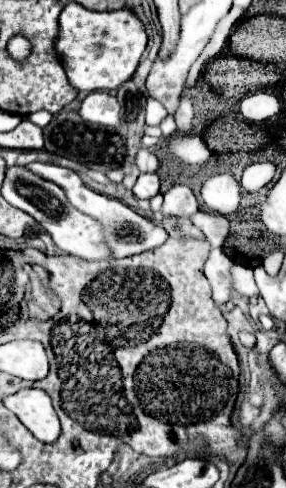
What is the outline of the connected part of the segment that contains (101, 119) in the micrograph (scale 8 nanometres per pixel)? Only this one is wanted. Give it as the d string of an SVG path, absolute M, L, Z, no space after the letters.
M93 91L81 101L79 115L87 123L97 123L105 127L121 127L121 105L115 95L107 91Z

